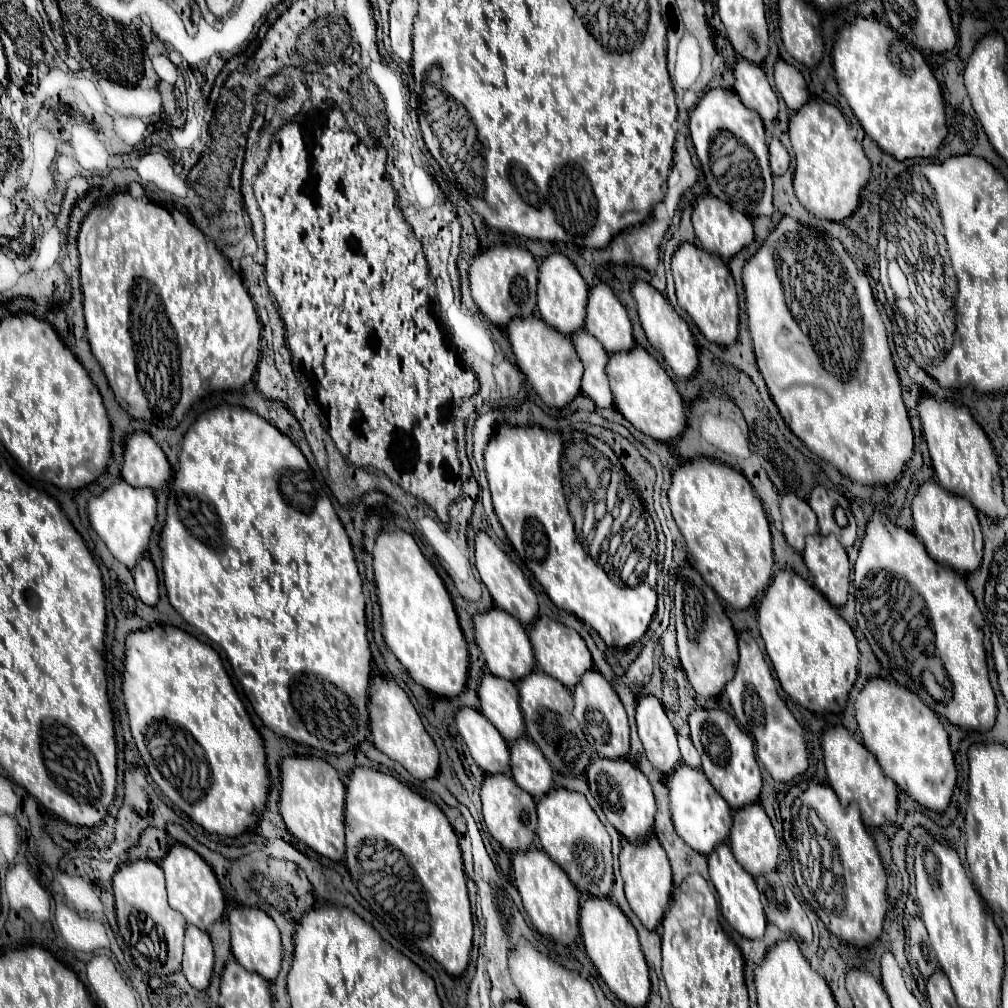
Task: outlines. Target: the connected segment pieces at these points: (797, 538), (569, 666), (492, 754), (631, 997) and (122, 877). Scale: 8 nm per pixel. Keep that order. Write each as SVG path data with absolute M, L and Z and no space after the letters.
M785 494L781 498L781 516L783 516L783 534L789 546L797 552L803 552L805 538L817 532L817 518L809 504L795 494Z
M539 616L535 620L535 624L529 630L529 638L533 644L533 652L535 658L541 666L543 672L547 672L549 676L553 676L555 680L559 680L561 684L565 684L567 688L573 688L577 684L577 680L593 668L593 660L591 660L591 652L585 644L585 640L571 628L567 628L561 622L551 620L549 616Z
M467 706L461 708L455 714L455 724L471 752L471 758L485 774L509 772L509 746L479 710Z
M585 898L581 902L579 928L583 936L585 950L595 964L597 972L609 986L609 990L629 1006L645 1006L649 1002L649 966L641 952L639 936L631 920L619 908L617 902L609 898Z
M135 860L121 864L113 876L115 912L119 932L135 958L135 964L151 976L165 976L181 968L185 918L167 902L163 870L153 860Z

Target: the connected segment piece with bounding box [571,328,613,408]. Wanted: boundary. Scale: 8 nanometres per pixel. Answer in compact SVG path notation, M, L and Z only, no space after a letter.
M585 328L571 334L571 340L577 348L579 360L585 368L583 380L581 380L581 392L589 396L599 408L613 406L613 396L609 390L609 382L605 376L605 366L609 360L609 354L605 348L601 348L601 342L593 338Z

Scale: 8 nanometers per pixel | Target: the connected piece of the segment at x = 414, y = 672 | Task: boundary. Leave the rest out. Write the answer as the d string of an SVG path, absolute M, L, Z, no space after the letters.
M381 532L373 548L373 572L381 606L381 628L389 650L413 680L439 696L455 698L465 690L469 652L447 588L411 534Z

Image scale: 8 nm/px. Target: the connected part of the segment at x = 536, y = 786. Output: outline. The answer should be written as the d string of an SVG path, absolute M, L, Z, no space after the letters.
M527 736L511 742L511 776L535 798L541 798L553 786L553 770L543 752Z

